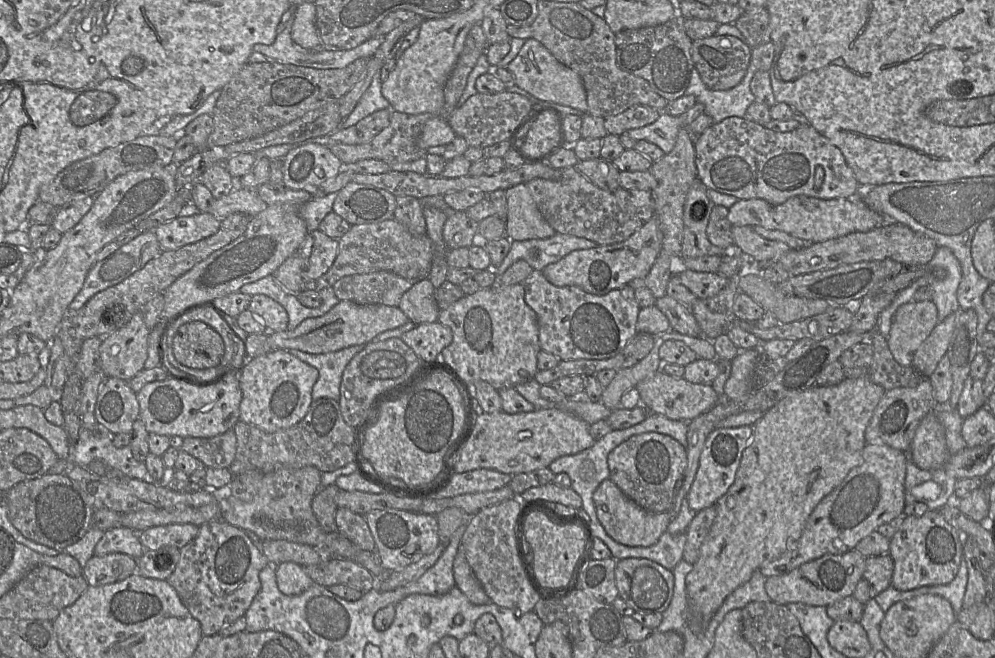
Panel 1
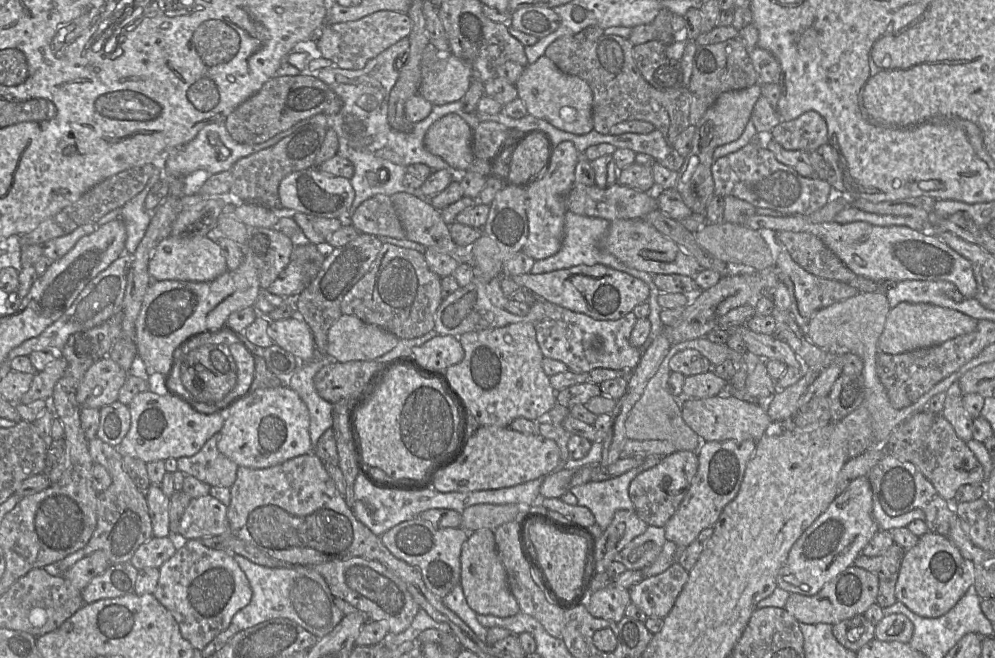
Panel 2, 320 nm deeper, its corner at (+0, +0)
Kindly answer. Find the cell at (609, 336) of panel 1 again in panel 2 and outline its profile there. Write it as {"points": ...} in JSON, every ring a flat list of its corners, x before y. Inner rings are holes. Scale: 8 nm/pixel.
{"points":[[548,301,543,303,544,316,534,324,534,327,537,343,544,357,563,362,567,365,568,370,575,373,587,373,596,368,633,371,638,365,641,356,640,350,633,347,629,342,631,332,637,321,633,312,614,321,596,320,588,315,573,312]]}

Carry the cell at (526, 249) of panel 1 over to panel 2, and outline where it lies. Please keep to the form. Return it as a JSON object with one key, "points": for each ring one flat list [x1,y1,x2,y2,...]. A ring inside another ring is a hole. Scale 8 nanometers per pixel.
{"points":[[567,211,565,214,564,237,563,237,560,250,555,255,549,258,536,260,532,266,531,273,542,274,542,273,555,271,555,270,570,268,577,265,602,264,607,267,613,268,615,270,625,272,633,277,636,277,644,281,649,286,650,289,649,297,648,297,648,304,650,307,650,311,647,318,650,321,651,328,645,343,640,348,638,348,640,350,640,353,643,353,654,341,654,339,660,333,662,333,664,329,664,325,660,320,660,312,662,308,659,306,657,302,657,298,660,290,658,290,658,288,656,287,653,281,653,275,644,271,639,271,637,269,630,268,624,265,618,259,616,259,613,255,599,248,599,241,604,236,604,234,608,231,610,223,611,222,609,222,608,220,602,218,581,216,572,213,570,211]]}

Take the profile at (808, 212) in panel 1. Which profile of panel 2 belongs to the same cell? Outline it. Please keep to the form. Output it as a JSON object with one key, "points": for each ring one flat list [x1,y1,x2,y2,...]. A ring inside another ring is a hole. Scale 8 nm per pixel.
{"points":[[754,214,745,223,753,230,764,232,768,236,781,231,808,232,817,236,839,259,857,276,863,276,878,282,900,282,903,280,943,280,953,283,964,298,974,298,977,283,971,263,944,243,931,230,914,230,907,226,875,226,864,221,840,224,835,221,812,223,807,216,787,215,768,216]]}

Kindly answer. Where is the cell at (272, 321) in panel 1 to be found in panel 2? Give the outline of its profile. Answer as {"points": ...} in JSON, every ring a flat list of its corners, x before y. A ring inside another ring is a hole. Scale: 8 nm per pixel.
{"points":[[291,317,270,321,268,334,274,344,290,352,299,362,310,362,315,355,314,337,304,320]]}

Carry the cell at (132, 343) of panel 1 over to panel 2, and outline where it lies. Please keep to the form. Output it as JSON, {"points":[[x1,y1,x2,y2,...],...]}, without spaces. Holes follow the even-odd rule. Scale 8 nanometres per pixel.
{"points":[[109,356,94,363,81,380,76,399,81,408,101,409,118,400,129,373]]}

